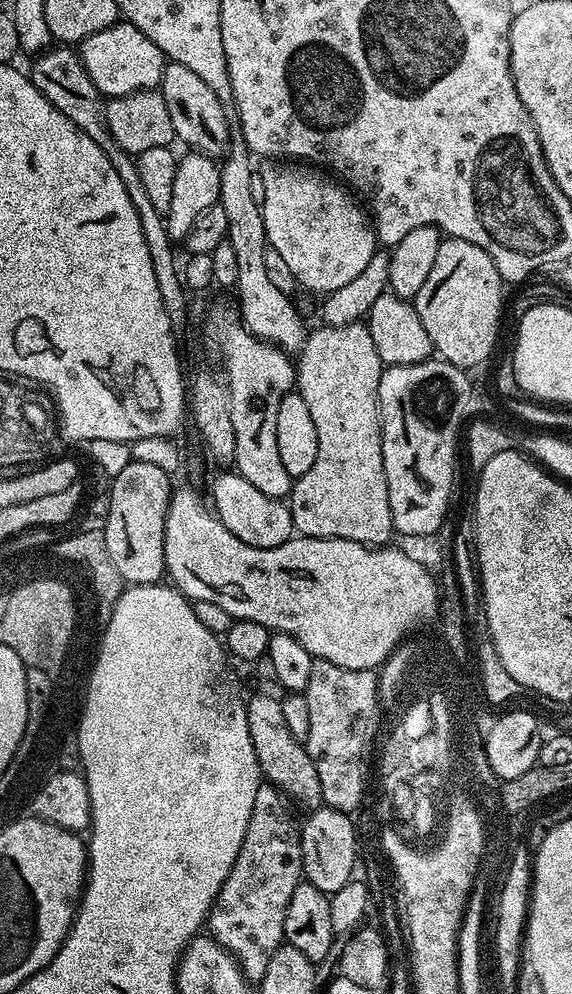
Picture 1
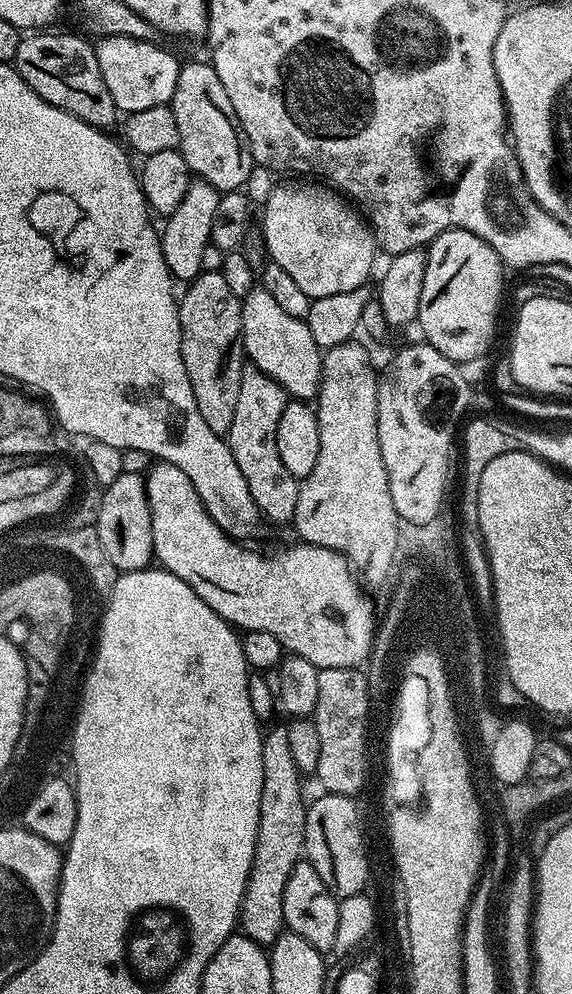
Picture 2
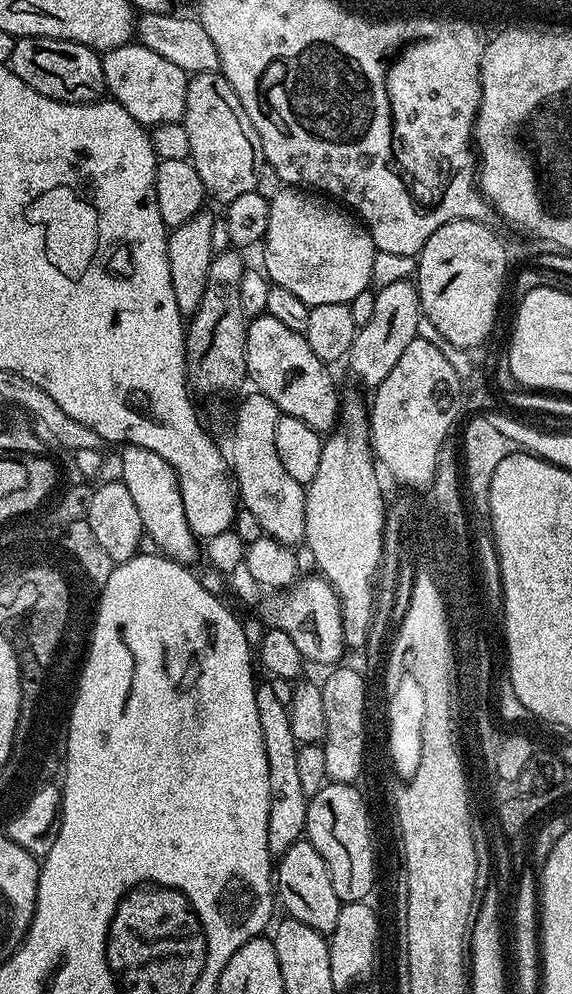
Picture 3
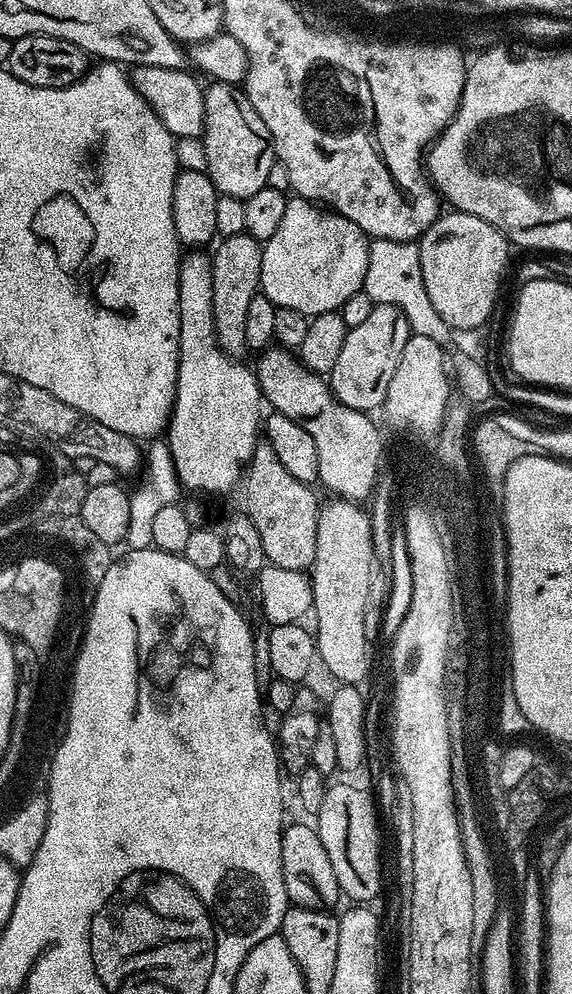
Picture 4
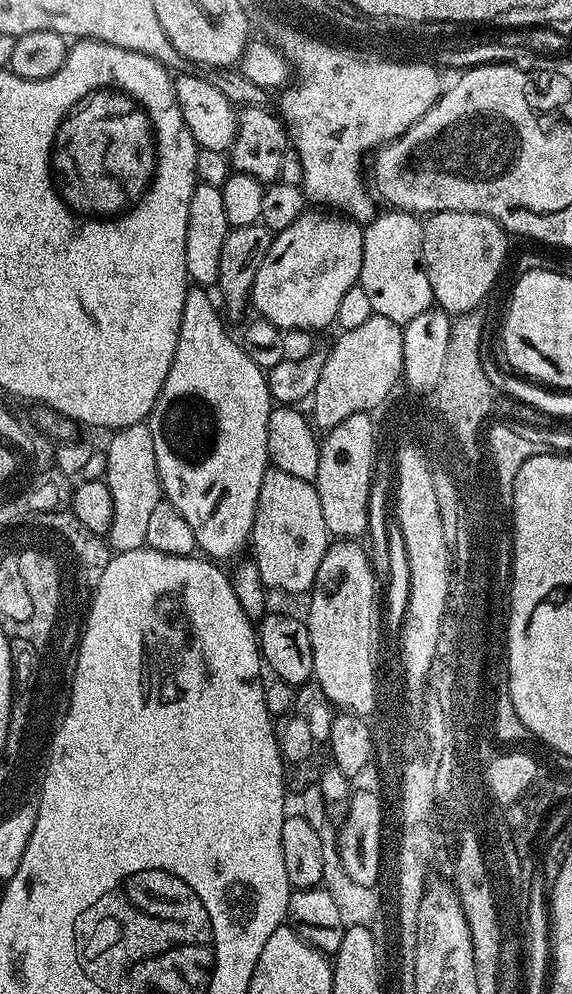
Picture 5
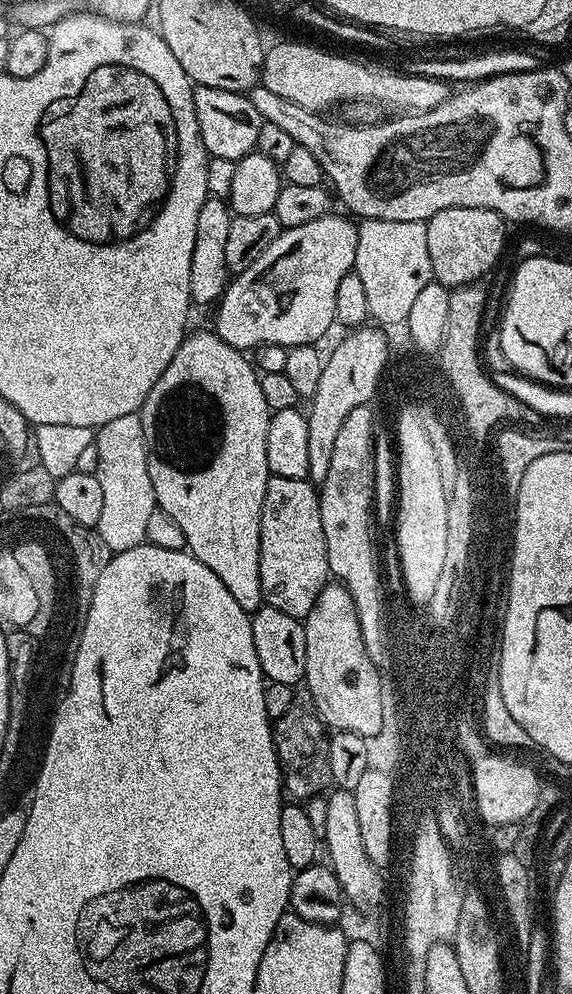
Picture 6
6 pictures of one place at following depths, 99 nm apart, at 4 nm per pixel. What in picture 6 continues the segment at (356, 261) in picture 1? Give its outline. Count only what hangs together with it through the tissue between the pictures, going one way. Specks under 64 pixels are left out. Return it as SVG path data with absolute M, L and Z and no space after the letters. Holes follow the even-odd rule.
M329 214L315 219L314 222L303 223L302 226L283 229L280 236L274 238L270 246L266 246L262 258L258 258L254 266L235 273L234 279L224 289L223 296L214 308L214 331L222 338L222 342L241 350L259 350L266 344L290 349L320 342L327 334L328 327L336 324L334 297L338 295L338 286L355 266L357 225L347 215L344 216Z

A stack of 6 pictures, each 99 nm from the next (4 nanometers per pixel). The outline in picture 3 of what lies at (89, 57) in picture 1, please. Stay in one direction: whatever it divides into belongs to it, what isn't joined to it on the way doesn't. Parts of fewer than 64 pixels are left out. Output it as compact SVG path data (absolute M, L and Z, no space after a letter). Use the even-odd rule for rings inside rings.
M129 42L107 49L103 53L101 64L105 72L107 95L118 101L138 123L155 126L183 121L190 76L189 73L178 70L174 62L154 54L154 50L139 42Z

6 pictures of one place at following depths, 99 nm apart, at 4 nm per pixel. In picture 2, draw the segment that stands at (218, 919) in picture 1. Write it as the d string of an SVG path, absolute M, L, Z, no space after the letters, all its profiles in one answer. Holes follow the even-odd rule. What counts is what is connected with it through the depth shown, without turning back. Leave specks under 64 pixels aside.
M287 727L272 728L263 733L262 742L262 798L258 814L258 834L254 846L254 862L250 878L240 907L238 928L255 944L271 946L281 932L285 931L282 914L282 894L286 890L286 878L290 870L301 863L304 856L304 835L306 834L306 799L300 793L302 773L294 766L290 754Z

